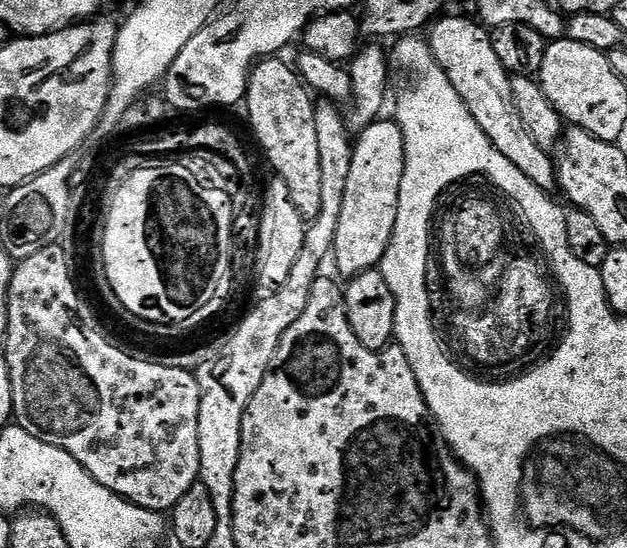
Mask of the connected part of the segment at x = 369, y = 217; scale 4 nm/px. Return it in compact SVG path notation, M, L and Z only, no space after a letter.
M385 121L372 122L366 130L360 131L352 147L347 193L343 196L343 212L339 212L339 228L335 228L331 255L331 262L337 265L336 273L345 280L380 267L395 232L395 220L399 216L399 184L405 167L405 145L403 132L396 121Z

